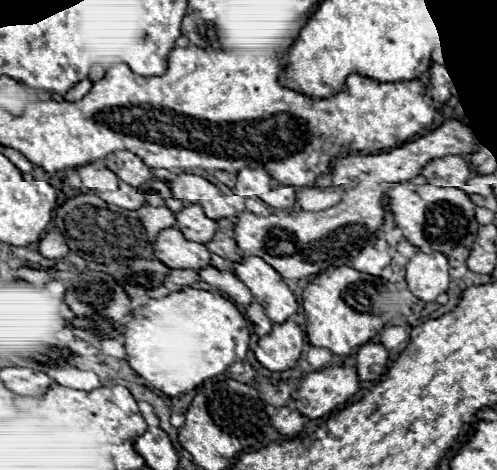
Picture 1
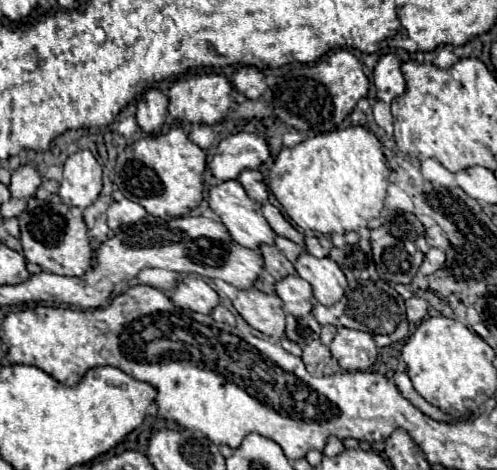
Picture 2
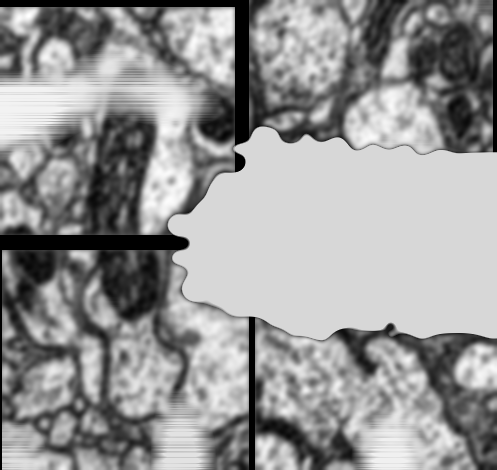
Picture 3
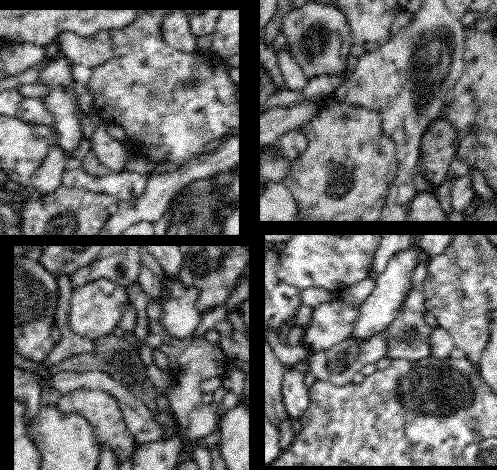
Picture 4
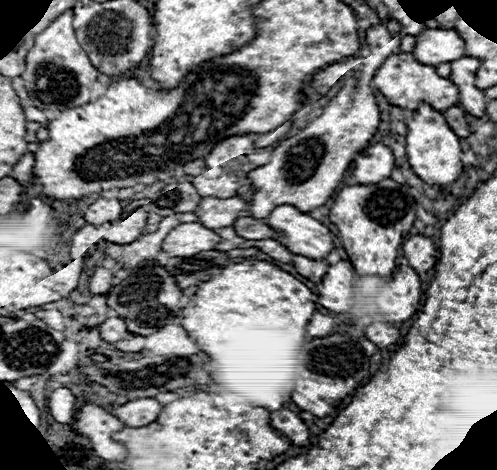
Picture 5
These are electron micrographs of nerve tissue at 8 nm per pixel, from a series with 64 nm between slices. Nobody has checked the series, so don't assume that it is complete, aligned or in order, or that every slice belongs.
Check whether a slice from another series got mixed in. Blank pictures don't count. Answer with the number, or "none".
4

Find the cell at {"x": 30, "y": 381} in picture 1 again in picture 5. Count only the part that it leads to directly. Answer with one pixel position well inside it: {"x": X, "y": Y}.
{"x": 138, "y": 412}

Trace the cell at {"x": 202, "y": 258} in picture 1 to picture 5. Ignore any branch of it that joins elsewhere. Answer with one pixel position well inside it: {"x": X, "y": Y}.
{"x": 185, "y": 239}

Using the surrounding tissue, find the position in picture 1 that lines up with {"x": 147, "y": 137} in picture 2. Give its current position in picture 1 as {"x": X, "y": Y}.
{"x": 371, "y": 337}

